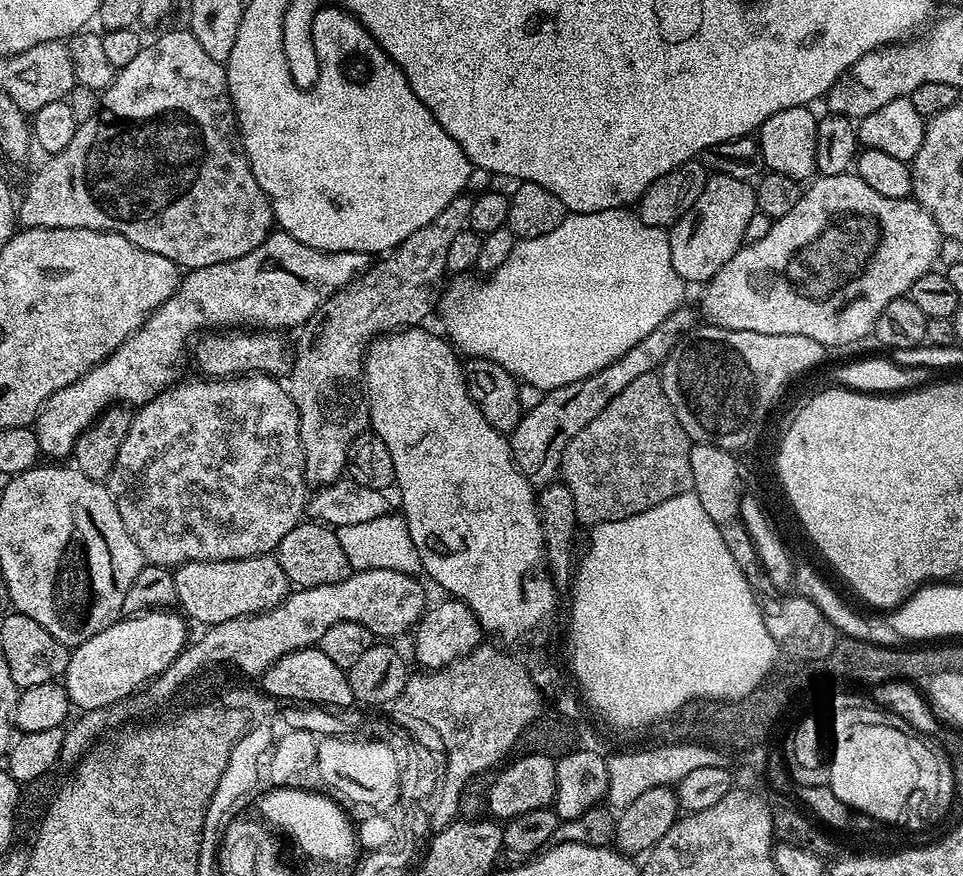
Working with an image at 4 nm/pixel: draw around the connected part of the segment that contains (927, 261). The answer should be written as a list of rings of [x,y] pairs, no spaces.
[[[845,174],[843,176],[820,176],[813,179],[800,193],[798,206],[790,210],[782,218],[773,220],[770,230],[758,242],[753,244],[744,244],[714,274],[714,278],[703,285],[702,292],[704,297],[701,298],[700,304],[704,307],[704,316],[709,325],[717,328],[725,328],[733,332],[734,330],[750,330],[758,334],[802,334],[806,338],[814,338],[814,342],[823,344],[825,349],[844,348],[847,344],[852,344],[855,340],[860,340],[863,336],[871,337],[873,335],[878,318],[890,302],[907,297],[911,293],[914,282],[922,278],[922,274],[933,271],[937,267],[940,258],[940,243],[942,237],[940,228],[934,222],[934,218],[918,203],[915,198],[903,200],[902,198],[885,198],[884,195],[878,194],[872,187],[866,186],[862,178],[855,174]]]

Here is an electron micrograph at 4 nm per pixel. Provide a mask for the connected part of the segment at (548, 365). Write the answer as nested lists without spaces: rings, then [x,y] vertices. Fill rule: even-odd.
[[[611,208],[601,212],[573,212],[565,215],[563,222],[554,226],[550,234],[542,234],[542,238],[530,238],[529,240],[517,240],[510,258],[498,266],[498,270],[485,275],[480,280],[471,280],[473,277],[468,274],[460,274],[455,277],[456,280],[443,289],[442,295],[438,301],[438,316],[444,319],[443,331],[447,339],[465,357],[486,358],[490,362],[498,362],[498,366],[506,366],[510,374],[515,376],[517,381],[533,384],[542,387],[545,390],[551,390],[558,386],[566,386],[570,382],[578,382],[582,378],[590,378],[598,374],[606,366],[610,366],[618,358],[629,352],[638,342],[642,342],[670,314],[675,308],[681,307],[685,303],[684,291],[686,285],[683,278],[674,270],[674,262],[670,258],[670,242],[668,241],[668,232],[663,228],[646,226],[640,221],[639,215],[622,208]]]

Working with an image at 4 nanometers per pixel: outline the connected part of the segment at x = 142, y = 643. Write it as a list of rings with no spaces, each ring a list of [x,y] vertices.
[[[153,610],[125,615],[94,638],[75,645],[62,677],[69,705],[80,712],[108,708],[139,693],[148,681],[162,675],[190,640],[185,617],[173,612]]]

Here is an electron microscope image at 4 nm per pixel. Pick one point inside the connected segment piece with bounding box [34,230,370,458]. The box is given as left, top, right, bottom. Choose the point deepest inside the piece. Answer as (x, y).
(281, 284)

